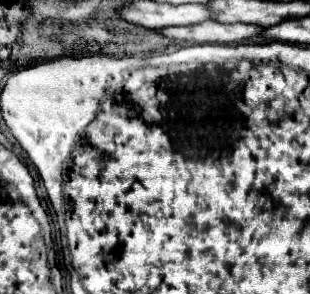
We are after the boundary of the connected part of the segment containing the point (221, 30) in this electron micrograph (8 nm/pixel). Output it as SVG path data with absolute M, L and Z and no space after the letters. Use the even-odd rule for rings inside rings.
M212 20L192 24L192 26L170 26L158 28L162 36L176 40L176 42L212 42L212 44L226 44L226 42L240 42L250 36L258 36L262 28L252 24L214 24Z

